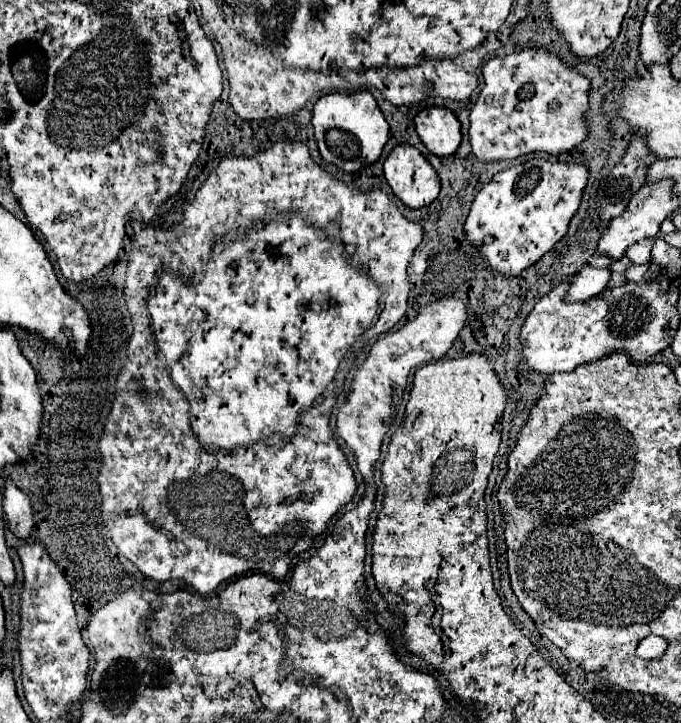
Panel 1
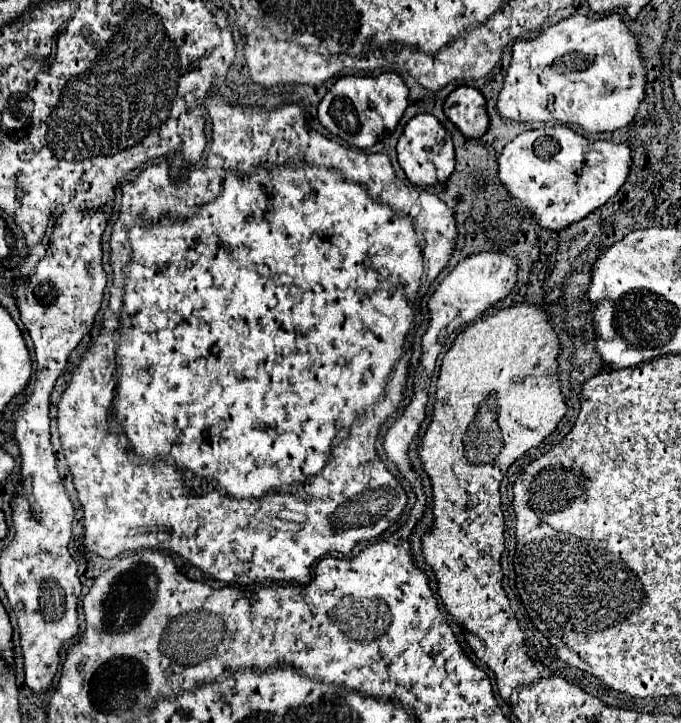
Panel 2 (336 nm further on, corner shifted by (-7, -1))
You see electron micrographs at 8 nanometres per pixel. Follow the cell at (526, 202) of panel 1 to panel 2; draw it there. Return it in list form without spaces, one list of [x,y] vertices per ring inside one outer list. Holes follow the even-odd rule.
[[[556,124],[522,132],[510,140],[500,154],[498,164],[500,180],[508,188],[510,196],[524,202],[524,206],[534,212],[540,226],[562,230],[572,222],[586,218],[620,190],[632,164],[632,150],[626,144],[606,140],[590,142],[572,128]],[[588,150],[602,154],[600,166],[590,168],[586,164],[584,154]]]

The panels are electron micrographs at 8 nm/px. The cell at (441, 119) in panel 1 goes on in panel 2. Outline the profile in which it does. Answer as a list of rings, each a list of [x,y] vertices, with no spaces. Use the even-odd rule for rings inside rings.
[[[460,86],[450,92],[444,112],[466,138],[480,138],[488,130],[486,98],[474,86]]]

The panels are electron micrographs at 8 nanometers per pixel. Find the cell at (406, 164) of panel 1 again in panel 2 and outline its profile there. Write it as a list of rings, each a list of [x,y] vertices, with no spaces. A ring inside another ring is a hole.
[[[418,114],[406,126],[398,140],[398,162],[412,184],[436,184],[446,180],[454,170],[454,144],[448,130],[432,114]]]

